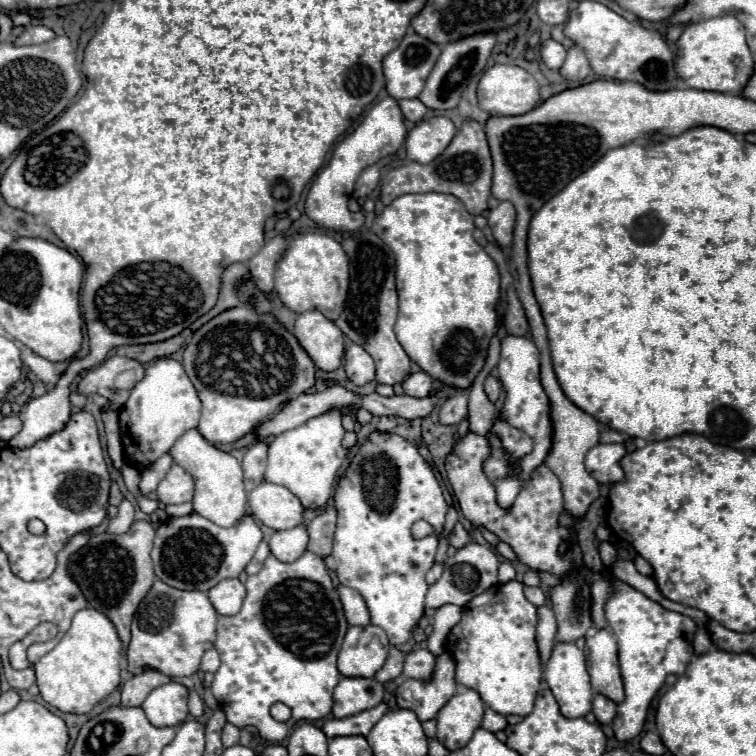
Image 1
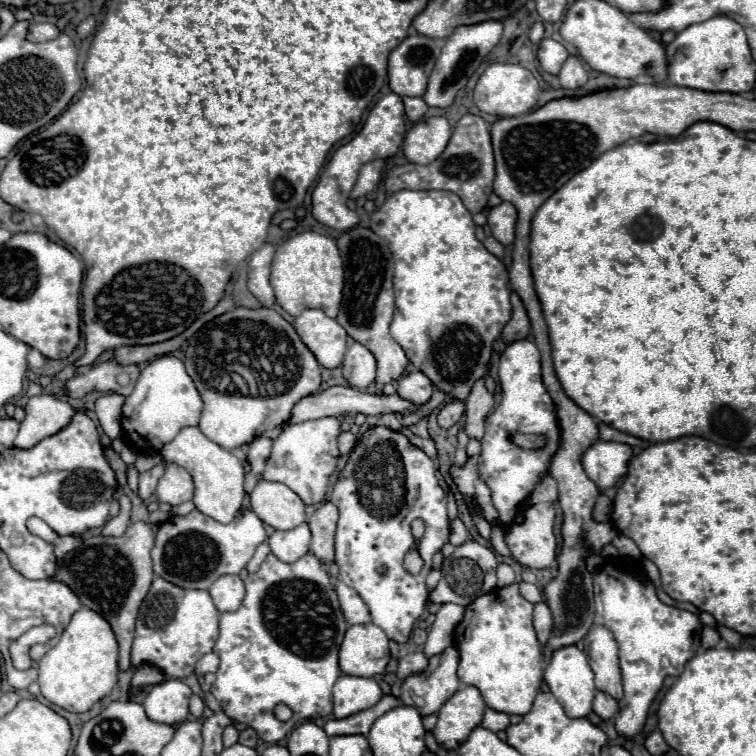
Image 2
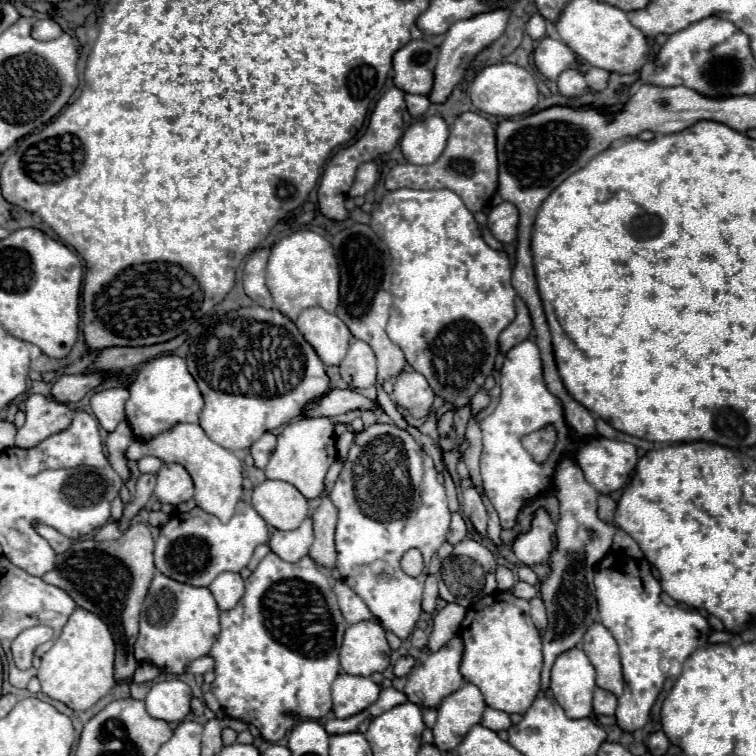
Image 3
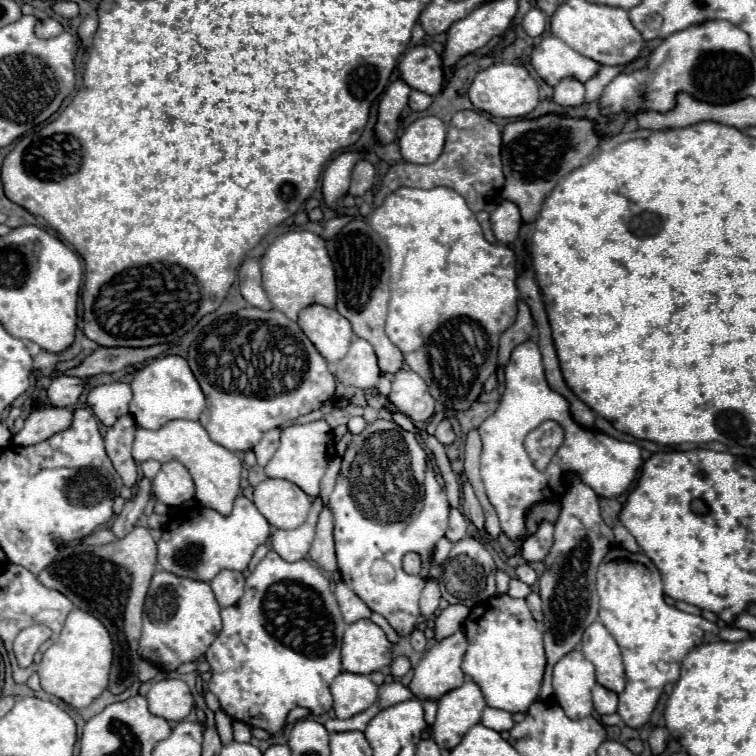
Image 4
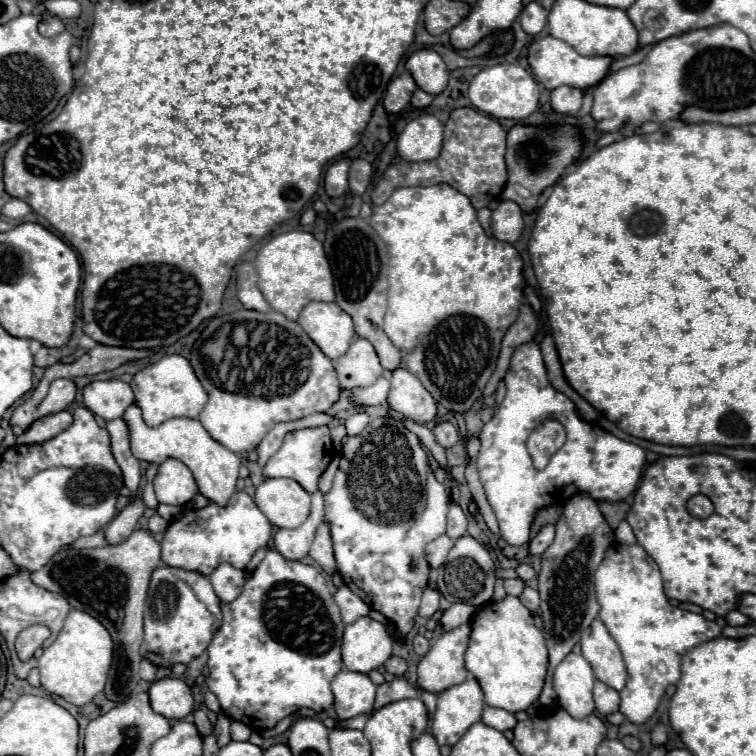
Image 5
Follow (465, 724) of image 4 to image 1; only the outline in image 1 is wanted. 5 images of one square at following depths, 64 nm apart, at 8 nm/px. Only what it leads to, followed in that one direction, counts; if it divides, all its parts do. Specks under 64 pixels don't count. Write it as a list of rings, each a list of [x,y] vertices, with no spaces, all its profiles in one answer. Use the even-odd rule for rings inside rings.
[[[466,688],[450,698],[450,702],[438,712],[438,732],[436,740],[440,740],[450,752],[464,748],[476,728],[480,728],[484,716],[482,698]]]

